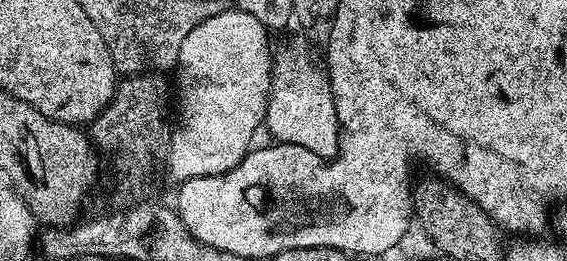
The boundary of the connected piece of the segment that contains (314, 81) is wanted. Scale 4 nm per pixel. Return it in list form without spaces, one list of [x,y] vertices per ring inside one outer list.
[[[286,43],[273,52],[265,128],[281,144],[307,147],[318,159],[338,154],[338,116],[329,77],[311,55],[296,43]]]

